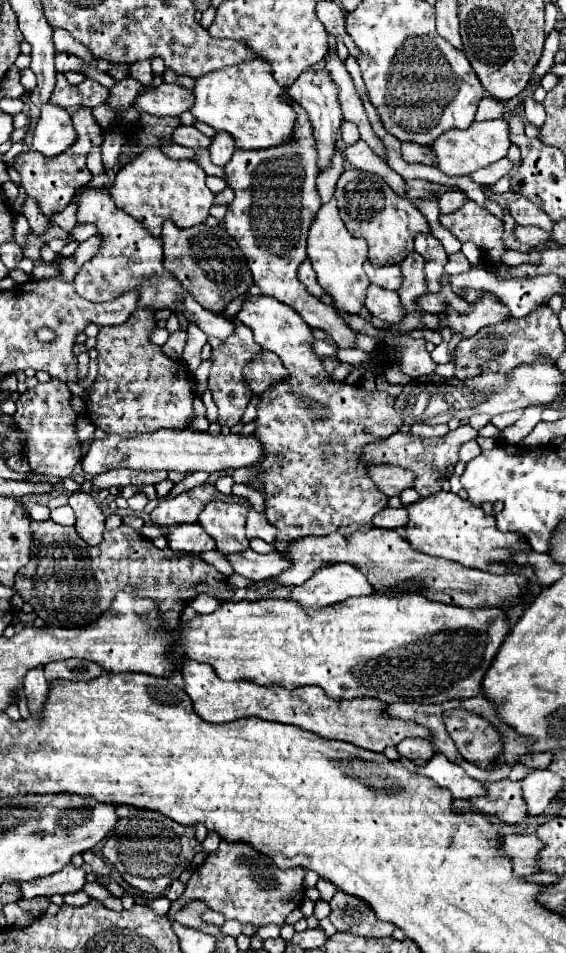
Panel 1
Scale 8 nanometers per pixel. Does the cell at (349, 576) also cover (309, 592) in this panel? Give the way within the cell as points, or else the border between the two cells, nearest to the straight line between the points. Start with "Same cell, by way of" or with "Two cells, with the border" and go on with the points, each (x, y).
Same cell, by way of (312, 584)

